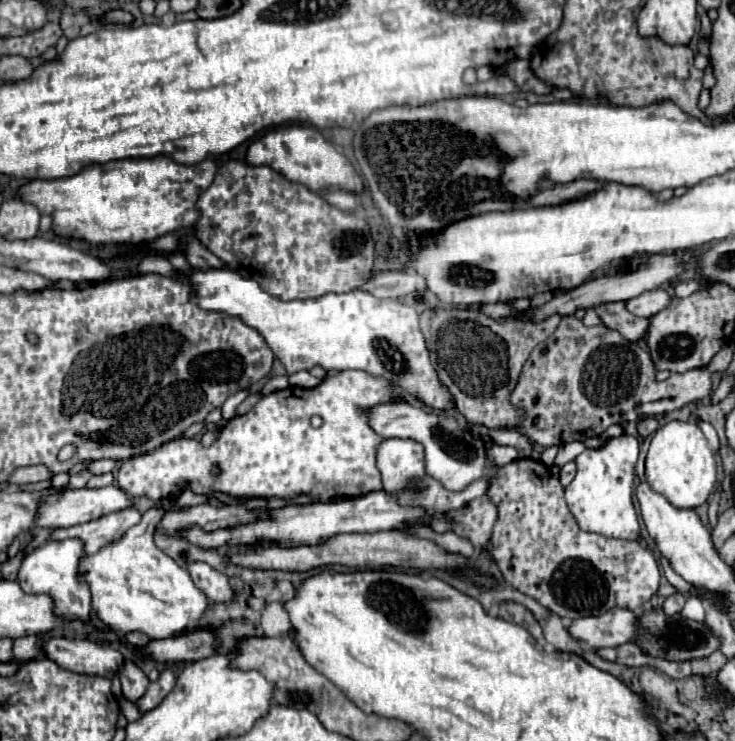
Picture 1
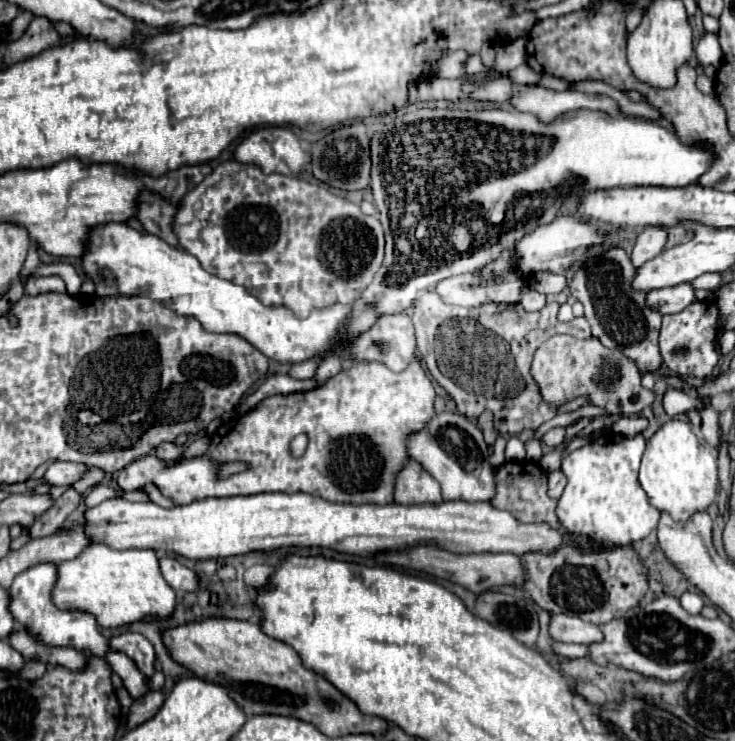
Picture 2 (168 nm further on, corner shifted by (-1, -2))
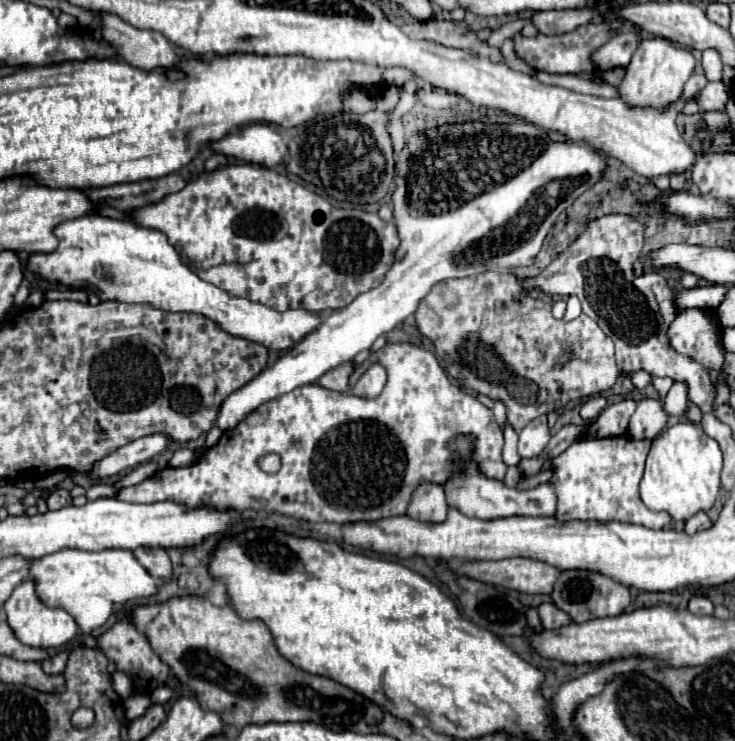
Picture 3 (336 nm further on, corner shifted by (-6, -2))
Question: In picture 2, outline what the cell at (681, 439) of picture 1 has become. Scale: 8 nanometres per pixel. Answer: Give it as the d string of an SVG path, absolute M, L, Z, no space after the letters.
M670 420L648 440L638 482L654 508L682 522L688 520L694 512L706 510L714 502L718 492L716 460L716 450L698 438L688 422Z

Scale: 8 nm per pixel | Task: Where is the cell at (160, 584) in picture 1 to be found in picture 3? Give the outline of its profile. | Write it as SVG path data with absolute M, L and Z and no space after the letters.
M71 550L71 552L55 552L51 556L39 558L39 564L31 568L31 576L35 578L39 598L49 608L63 608L67 610L75 622L79 624L83 634L91 634L95 628L103 626L113 616L113 606L125 606L127 602L139 600L139 598L151 598L159 592L159 582L139 564L135 554L131 550L101 550L101 552L83 552L83 550Z

